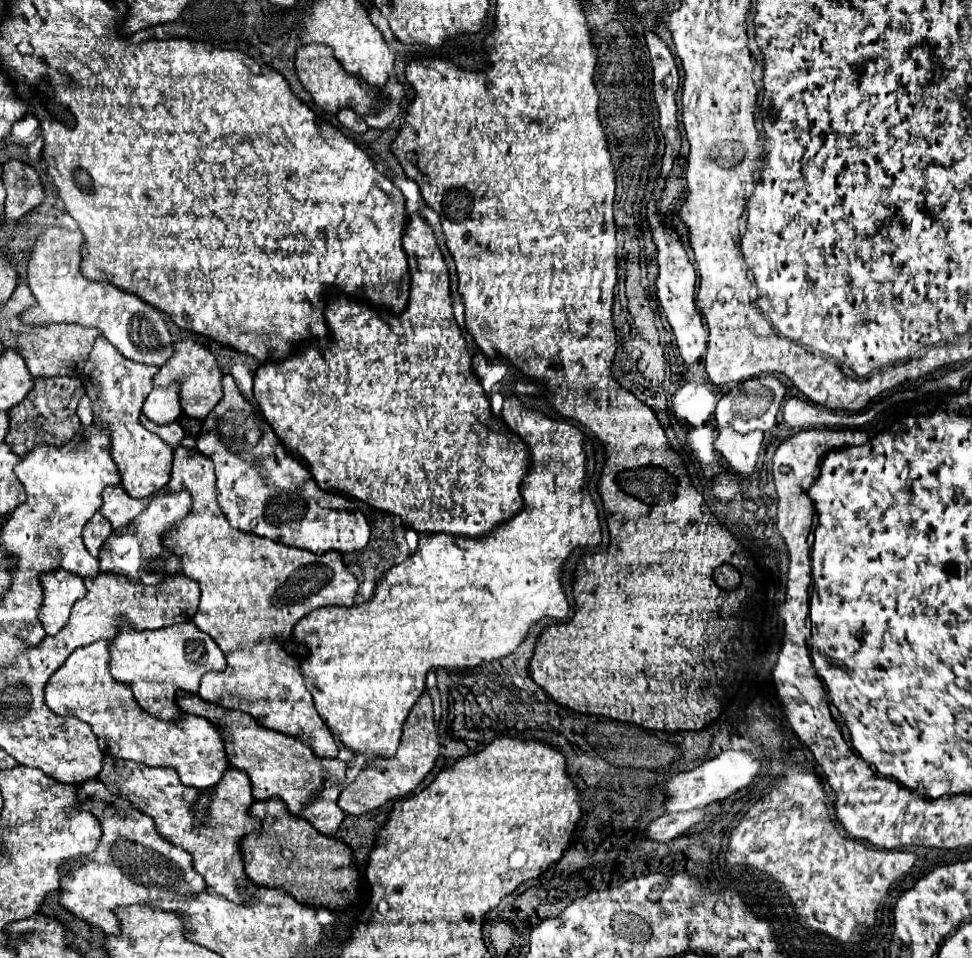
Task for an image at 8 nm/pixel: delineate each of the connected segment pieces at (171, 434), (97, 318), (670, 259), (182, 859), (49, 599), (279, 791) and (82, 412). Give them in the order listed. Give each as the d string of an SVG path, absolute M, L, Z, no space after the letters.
M141 415L139 419L141 419L141 425L143 425L147 431L157 433L157 435L159 435L161 439L165 439L165 443L169 443L173 449L181 445L181 439L185 437L185 431L183 431L183 427L181 427L177 421L173 421L173 423L169 423L169 425L155 425L155 423L147 419L145 415Z
M47 229L31 253L27 267L27 281L37 305L27 309L21 319L31 325L53 323L79 323L95 327L107 337L107 341L127 359L161 367L173 355L173 341L167 323L155 307L139 299L129 291L121 291L111 283L93 283L81 275L81 247L85 239L81 231Z
M653 221L653 243L659 251L659 277L657 277L657 297L661 301L661 307L665 309L665 315L669 319L669 325L673 327L673 333L677 337L679 351L687 365L693 365L705 355L707 349L707 329L703 325L701 313L695 307L695 281L697 273L687 257L687 251L679 239L679 233L669 223Z
M89 779L81 783L77 787L77 801L81 811L93 811L93 815L97 815L103 827L103 837L97 851L93 853L93 859L73 865L61 879L61 891L59 891L61 903L79 919L85 919L87 923L101 927L107 935L121 935L121 925L115 915L117 907L129 907L133 903L151 905L155 901L183 901L207 889L205 879L193 869L191 855L185 849L175 847L171 841L163 839L155 829L155 821L149 815L139 813L137 809L131 807L129 801L123 801L113 793L109 793L99 779Z
M69 571L45 573L41 575L41 585L45 599L39 619L45 625L47 635L57 635L67 625L75 601L85 595L85 585L79 575L71 575Z
M179 695L181 709L191 715L199 715L217 725L219 735L225 741L225 751L231 767L245 771L253 783L253 797L257 801L265 801L271 797L279 797L285 801L287 809L307 819L319 833L335 835L339 825L345 819L345 813L337 805L337 797L345 787L345 769L347 765L339 759L317 759L313 751L301 741L287 737L277 731L269 731L261 727L253 715L245 711L225 709L213 703L205 703L197 695Z
M85 395L81 401L79 401L79 419L81 419L81 423L87 427L87 425L91 425L93 423L93 411L91 411L91 401L89 401L89 397Z

